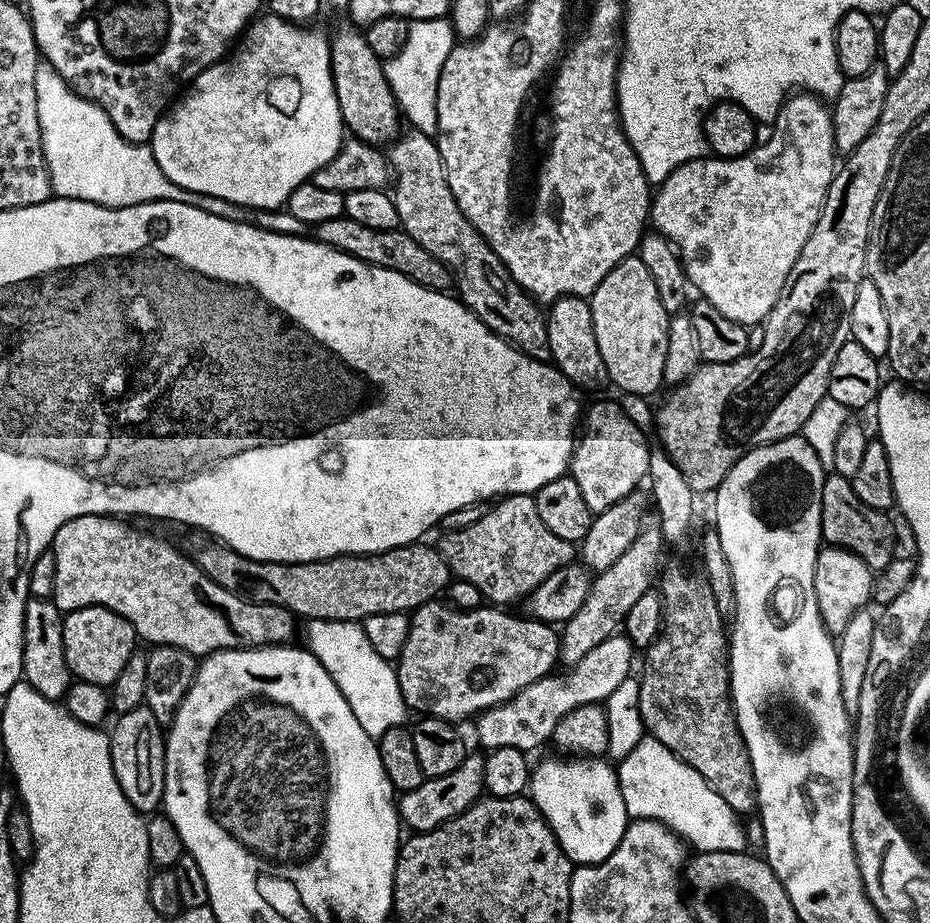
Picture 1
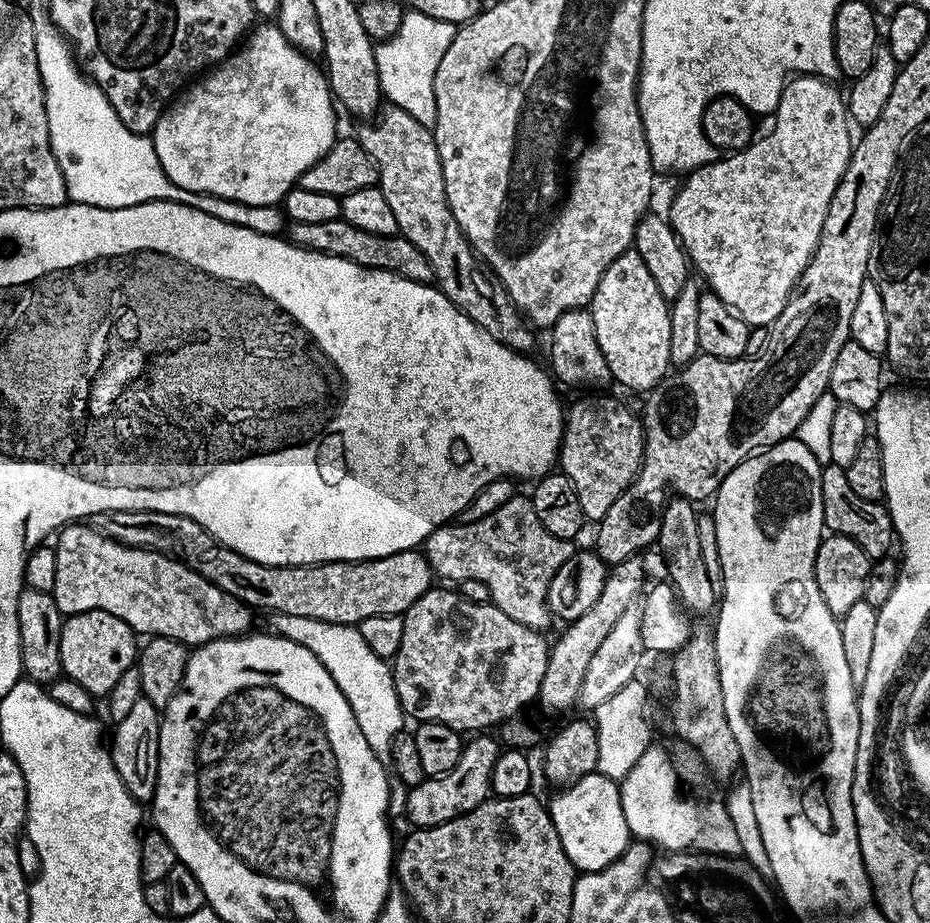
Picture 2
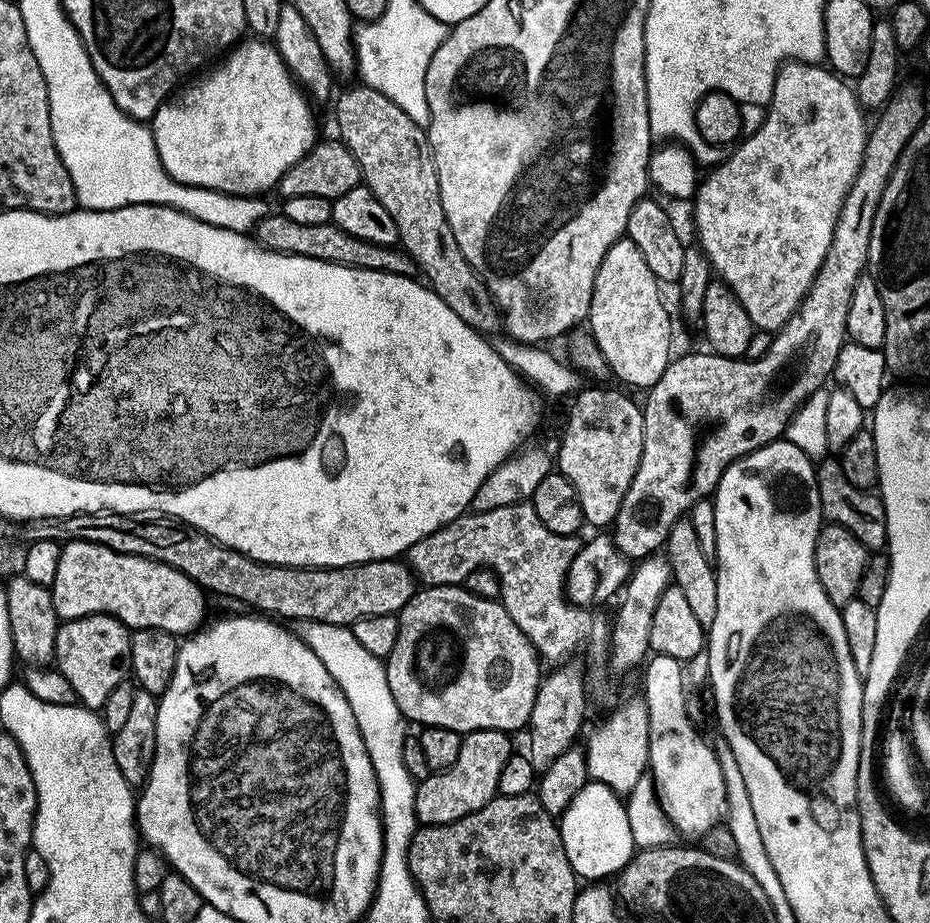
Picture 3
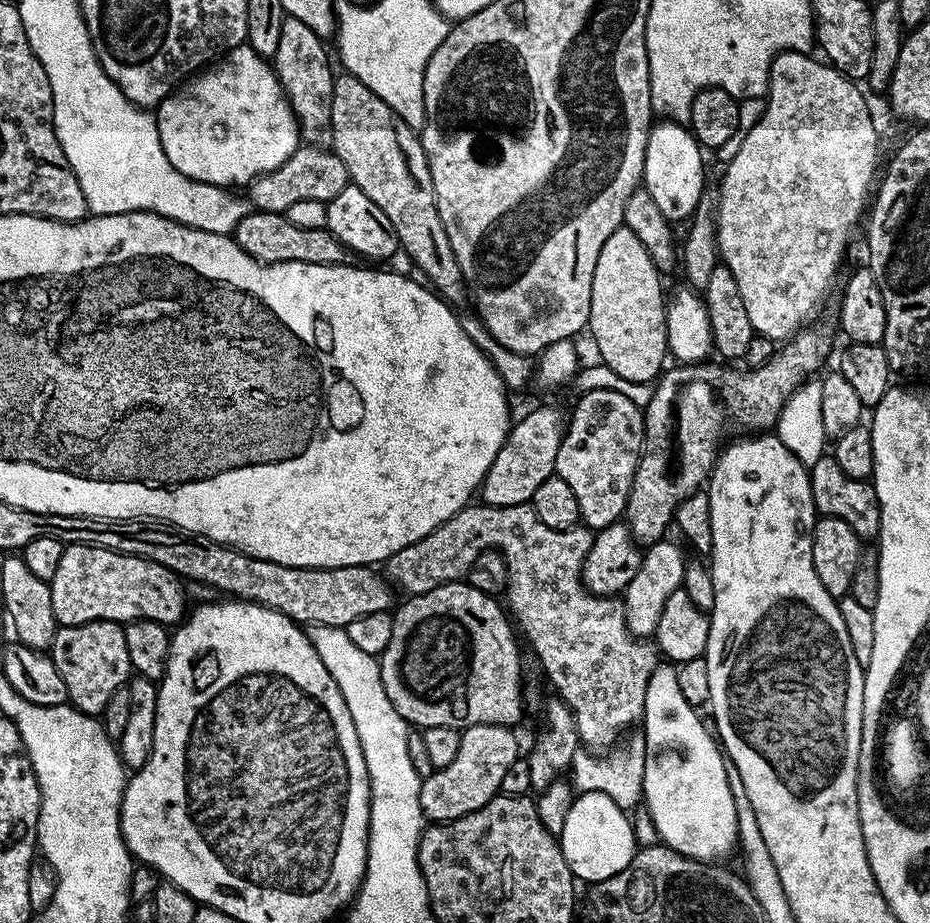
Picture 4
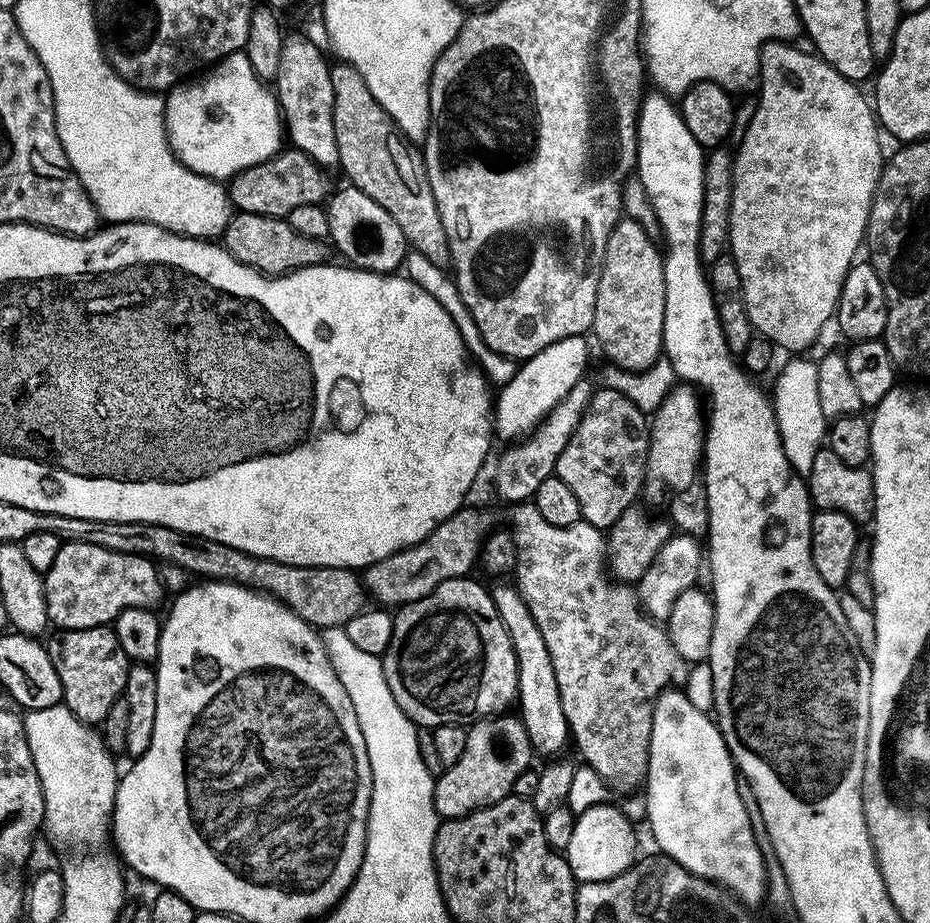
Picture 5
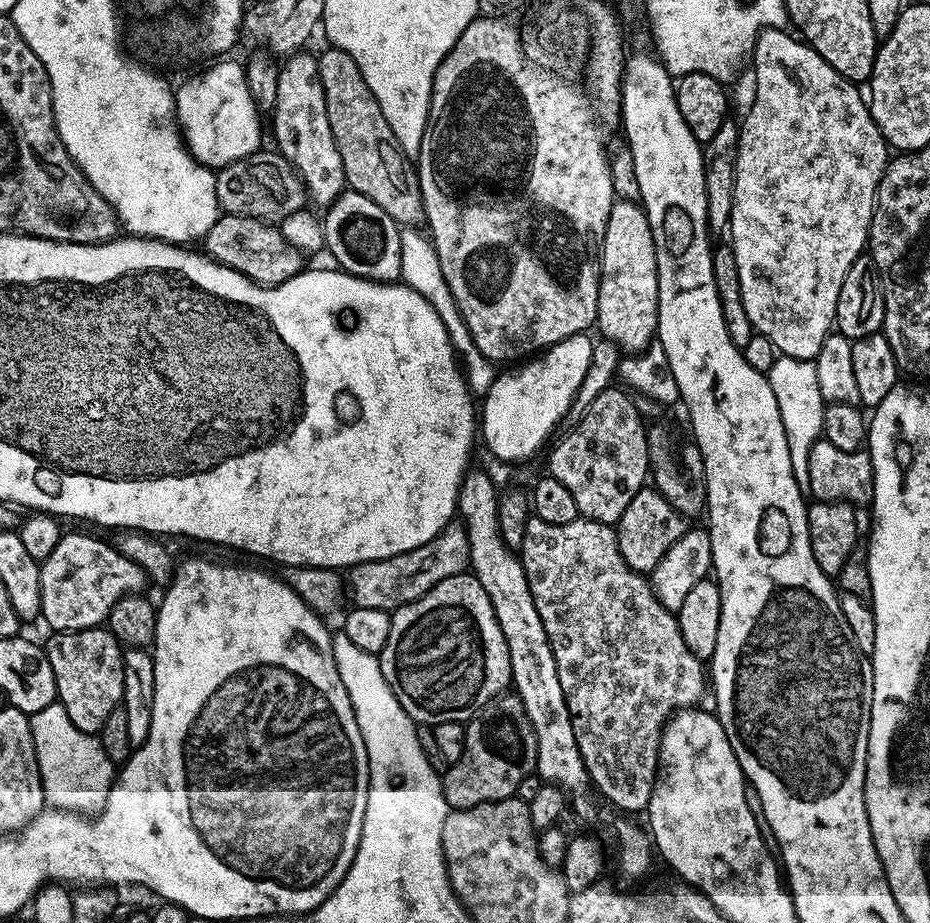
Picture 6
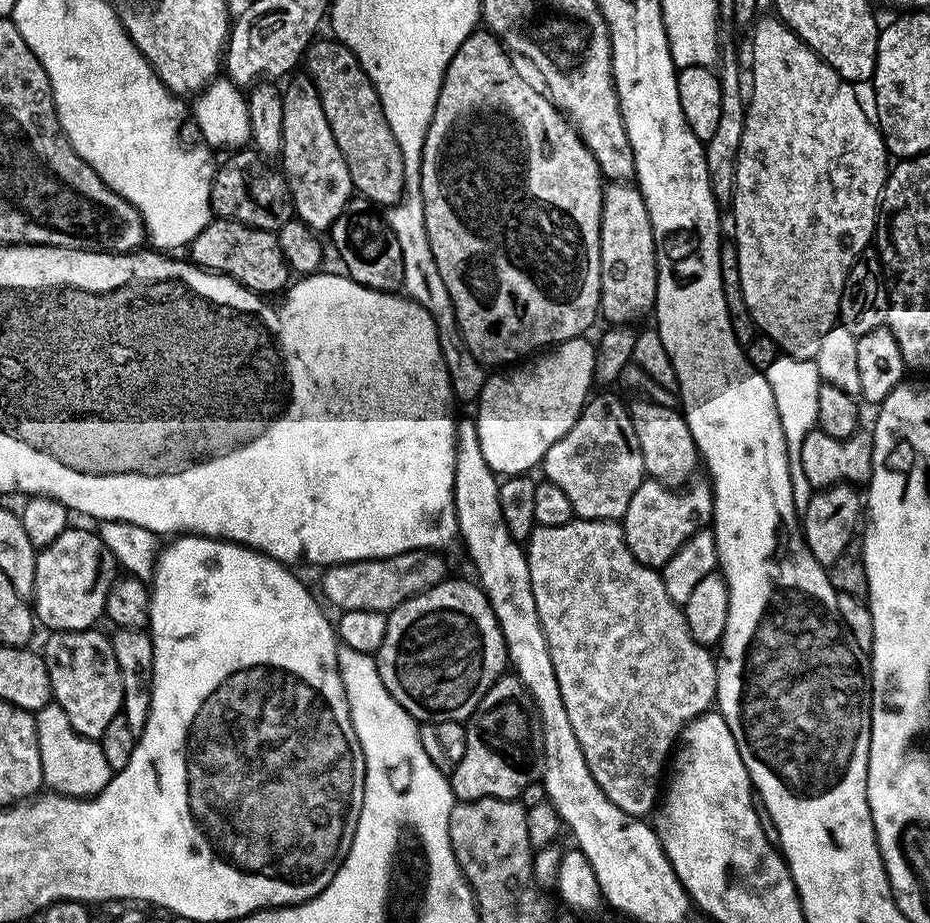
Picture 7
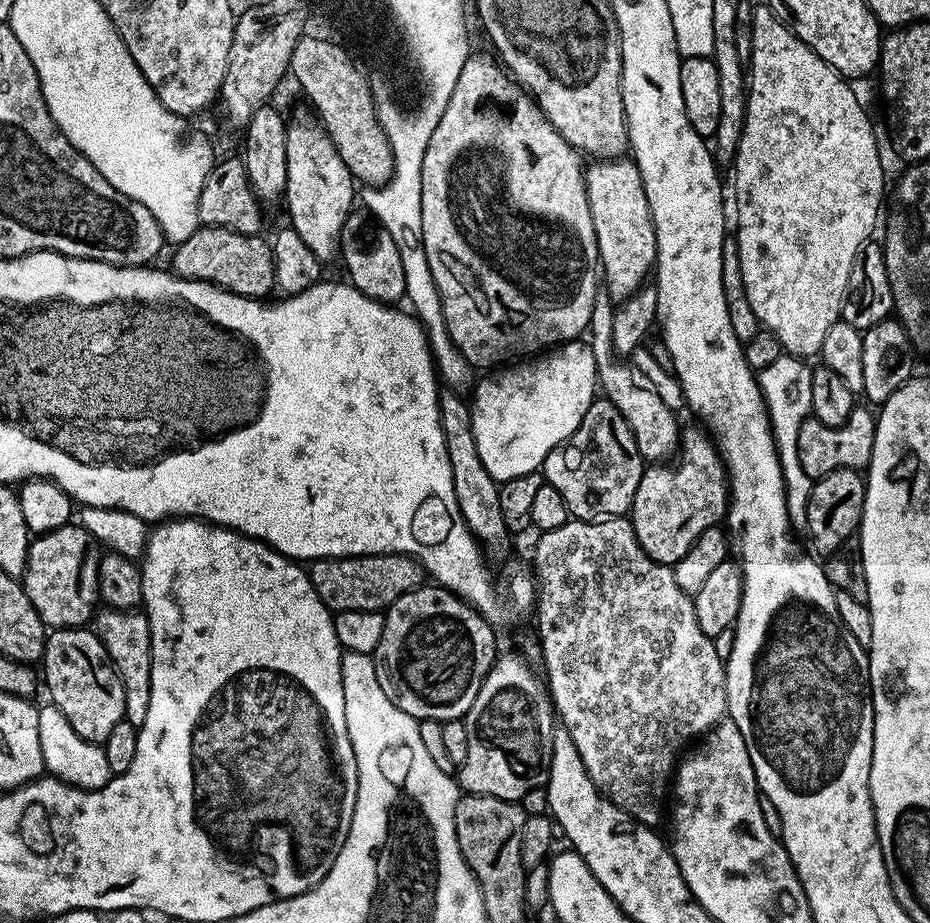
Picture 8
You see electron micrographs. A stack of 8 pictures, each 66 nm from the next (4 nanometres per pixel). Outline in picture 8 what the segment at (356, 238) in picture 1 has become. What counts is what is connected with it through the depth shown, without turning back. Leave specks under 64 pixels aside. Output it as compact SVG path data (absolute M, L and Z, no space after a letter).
M201 226L196 229L194 234L190 234L190 238L186 238L181 244L175 245L174 251L176 253L172 256L172 264L170 264L171 271L175 272L177 276L186 278L187 280L201 280L207 284L214 284L218 288L224 288L227 292L233 292L239 296L250 296L253 298L267 297L267 292L273 291L276 279L274 278L274 262L272 261L272 245L267 239L263 240L263 235L249 234L246 232L235 232L233 228L214 228L211 226Z

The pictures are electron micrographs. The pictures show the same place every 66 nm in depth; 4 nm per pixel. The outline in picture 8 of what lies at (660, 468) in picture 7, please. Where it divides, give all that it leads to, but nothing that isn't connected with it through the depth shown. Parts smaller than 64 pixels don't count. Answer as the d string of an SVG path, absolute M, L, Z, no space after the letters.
M597 289L595 294L594 310L591 311L591 322L588 327L590 334L590 347L595 358L596 374L599 387L602 389L605 399L608 399L612 405L626 419L630 426L631 433L635 436L635 444L638 446L639 454L650 464L660 464L671 459L679 449L679 442L682 438L682 430L676 420L675 414L671 408L664 402L663 398L656 392L637 384L633 372L625 365L626 362L617 357L612 340L612 324L615 313L615 305L607 289Z

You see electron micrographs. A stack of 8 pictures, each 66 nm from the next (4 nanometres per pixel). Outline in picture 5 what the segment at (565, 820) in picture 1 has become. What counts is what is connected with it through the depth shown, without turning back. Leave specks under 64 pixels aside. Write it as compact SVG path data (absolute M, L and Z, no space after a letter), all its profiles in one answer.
M612 802L592 805L577 815L573 822L573 834L566 849L566 859L577 881L589 884L602 882L622 874L638 859L636 853L636 832L633 821L623 815Z

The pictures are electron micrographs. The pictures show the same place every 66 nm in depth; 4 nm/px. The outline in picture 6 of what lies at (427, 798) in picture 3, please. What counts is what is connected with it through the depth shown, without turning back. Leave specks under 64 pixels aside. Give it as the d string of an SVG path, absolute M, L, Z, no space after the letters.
M501 694L467 721L462 758L443 773L444 797L449 809L473 808L491 800L516 796L522 778L536 770L536 739L519 696Z

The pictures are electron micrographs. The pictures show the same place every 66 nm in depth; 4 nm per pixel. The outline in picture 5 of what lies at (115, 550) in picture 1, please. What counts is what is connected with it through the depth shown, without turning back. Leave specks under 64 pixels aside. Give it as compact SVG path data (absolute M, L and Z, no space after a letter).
M64 542L54 558L54 566L43 573L44 593L48 619L57 629L65 628L102 628L111 625L118 614L127 608L157 607L156 603L164 596L164 584L160 581L160 572L147 556L135 556L132 552L115 552L102 546L86 542Z

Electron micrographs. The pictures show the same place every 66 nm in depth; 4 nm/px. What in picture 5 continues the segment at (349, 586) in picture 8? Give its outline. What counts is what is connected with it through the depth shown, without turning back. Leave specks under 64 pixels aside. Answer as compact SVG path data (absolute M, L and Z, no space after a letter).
M465 506L459 508L446 522L434 529L422 542L418 542L409 548L398 550L370 567L363 569L362 583L365 592L377 605L403 606L430 594L442 582L450 578L468 576L473 564L477 563L480 554L480 545L484 543L484 537L488 535L490 525L488 516L479 512L476 508Z

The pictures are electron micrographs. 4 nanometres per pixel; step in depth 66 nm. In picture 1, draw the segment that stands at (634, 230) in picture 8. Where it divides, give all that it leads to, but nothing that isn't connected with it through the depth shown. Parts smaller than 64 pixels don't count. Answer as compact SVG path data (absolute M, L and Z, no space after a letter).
M633 254L618 262L618 266L598 282L590 303L594 335L611 383L632 396L648 396L662 388L670 317L662 310L658 286L654 286L654 278L650 278L650 270L646 270L639 255Z

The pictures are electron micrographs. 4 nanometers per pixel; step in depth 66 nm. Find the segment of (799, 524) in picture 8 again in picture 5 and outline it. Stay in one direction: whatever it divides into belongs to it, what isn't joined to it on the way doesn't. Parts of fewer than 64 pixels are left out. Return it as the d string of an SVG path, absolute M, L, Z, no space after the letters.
M792 358L780 372L776 380L776 396L771 397L773 408L776 409L776 425L782 438L782 450L786 450L786 458L790 466L802 477L808 477L810 466L814 462L814 454L818 454L826 440L826 421L822 414L822 405L818 402L818 370L817 361L808 358Z

